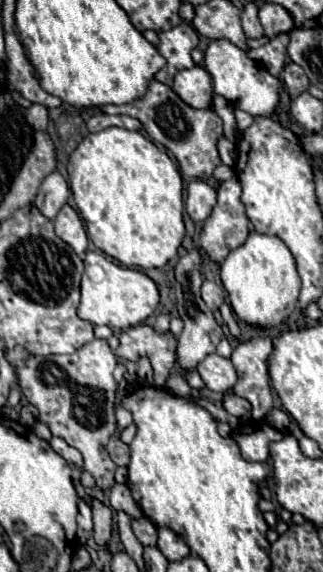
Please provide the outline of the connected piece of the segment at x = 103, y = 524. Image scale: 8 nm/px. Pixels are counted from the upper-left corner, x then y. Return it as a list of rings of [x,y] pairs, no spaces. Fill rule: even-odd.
[[[74,481],[77,495],[87,501],[93,509],[93,537],[99,545],[105,545],[111,539],[111,529],[113,529],[113,517],[111,517],[111,509],[107,505],[103,505],[99,499],[91,497],[85,493],[85,488],[79,481]]]

